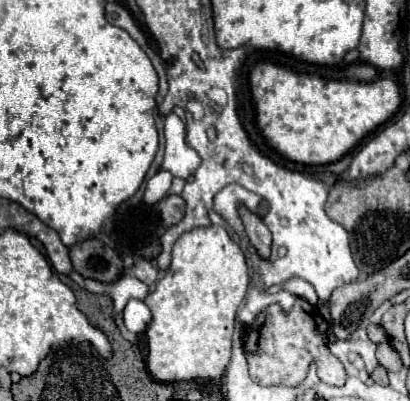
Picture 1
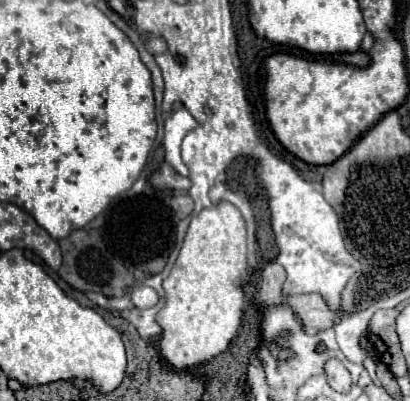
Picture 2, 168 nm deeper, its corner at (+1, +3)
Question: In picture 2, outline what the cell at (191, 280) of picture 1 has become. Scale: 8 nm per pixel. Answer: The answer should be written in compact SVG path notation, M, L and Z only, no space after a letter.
M229 202L201 210L191 218L177 262L163 280L165 304L157 312L157 324L163 330L159 352L167 364L175 370L185 370L209 362L227 350L241 324L245 284L247 244L241 212Z

